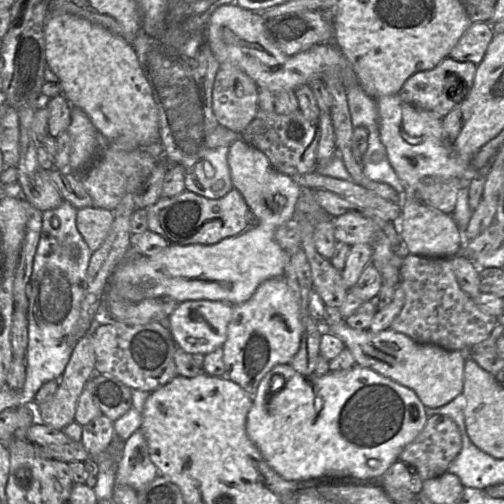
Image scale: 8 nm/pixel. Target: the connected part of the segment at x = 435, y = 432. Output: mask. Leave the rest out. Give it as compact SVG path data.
M433 415L416 438L400 452L398 460L416 469L422 481L447 471L461 450L461 436L455 422L445 415Z

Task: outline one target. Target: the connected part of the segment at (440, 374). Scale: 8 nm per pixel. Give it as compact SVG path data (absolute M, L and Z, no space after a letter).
M345 320L333 326L321 324L323 332L340 338L350 350L355 364L374 370L391 380L413 390L422 404L438 408L452 401L463 390L463 370L466 355L463 351L447 350L436 344L417 343L403 333L387 329L379 333L349 327Z

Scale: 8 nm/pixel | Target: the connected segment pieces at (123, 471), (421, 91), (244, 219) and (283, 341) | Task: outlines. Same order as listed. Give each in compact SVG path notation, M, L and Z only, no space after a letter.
M137 430L124 442L115 485L126 485L138 492L157 476L158 469L150 458L146 437L141 430Z
M451 57L441 61L436 67L413 74L402 86L398 95L403 101L419 109L430 111L443 119L454 107L460 104L471 90L477 65L460 62Z
M235 187L224 197L210 199L195 192L185 190L172 197L160 197L159 200L146 207L148 215L148 229L160 234L170 244L215 244L224 238L240 234L249 228L248 211L252 211L248 206L241 192Z
M274 277L263 281L250 299L233 306L233 314L227 330L227 339L223 345L225 377L253 395L259 382L268 371L276 365L291 362L299 350L302 333L303 325L299 302L285 277Z

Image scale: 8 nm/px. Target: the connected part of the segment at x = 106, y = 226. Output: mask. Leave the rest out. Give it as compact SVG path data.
M97 207L78 209L76 227L92 252L99 249L109 234L114 212Z

